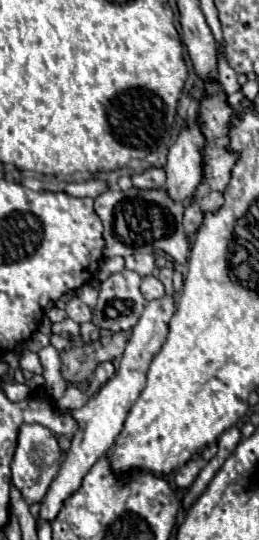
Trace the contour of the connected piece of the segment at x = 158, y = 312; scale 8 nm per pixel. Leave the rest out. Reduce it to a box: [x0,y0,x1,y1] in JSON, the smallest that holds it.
[40,293,174,523]

